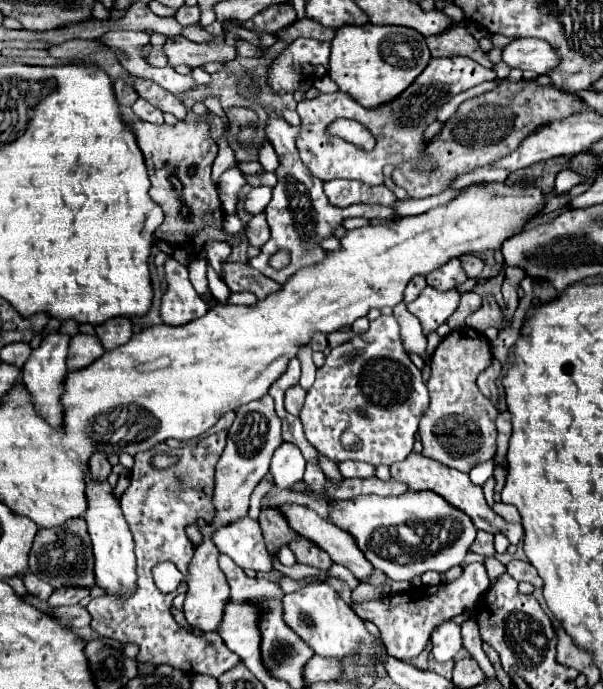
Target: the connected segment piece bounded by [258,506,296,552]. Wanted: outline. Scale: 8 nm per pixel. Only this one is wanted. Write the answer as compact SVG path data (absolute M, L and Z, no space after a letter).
M276 506L262 508L258 522L260 522L262 534L264 534L266 548L268 548L270 552L276 552L282 544L288 544L288 542L296 536L296 532L288 528L286 518L282 516L282 512L278 512Z

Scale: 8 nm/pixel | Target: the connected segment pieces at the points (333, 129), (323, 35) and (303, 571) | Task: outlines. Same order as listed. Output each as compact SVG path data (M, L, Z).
M346 118L336 120L334 124L330 124L328 132L334 136L342 136L342 140L350 144L358 144L358 148L362 150L374 148L374 136L370 134L370 130L362 128L362 124L358 124L356 120L346 120Z
M302 18L296 20L294 24L278 30L276 40L284 40L284 42L292 42L294 38L314 38L314 40L332 40L334 38L334 28L326 28L310 18Z
M270 553L270 556L272 558L274 568L293 580L300 580L309 576L315 576L320 572L314 567L306 566L299 563L296 563L294 566L285 567L280 563L275 555Z

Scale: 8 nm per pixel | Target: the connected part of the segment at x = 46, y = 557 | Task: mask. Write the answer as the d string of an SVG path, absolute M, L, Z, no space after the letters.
M84 518L68 520L58 528L40 528L36 532L32 550L30 550L30 572L36 574L40 580L46 580L54 588L62 586L94 586L94 556L92 556L92 542L88 536L88 528Z

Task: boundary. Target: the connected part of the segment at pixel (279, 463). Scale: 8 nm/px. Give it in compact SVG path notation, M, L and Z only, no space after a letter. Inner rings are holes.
M282 442L270 462L270 474L274 476L274 484L282 490L292 488L294 484L298 484L302 480L304 474L304 458L302 452L298 452L298 448L290 442Z

